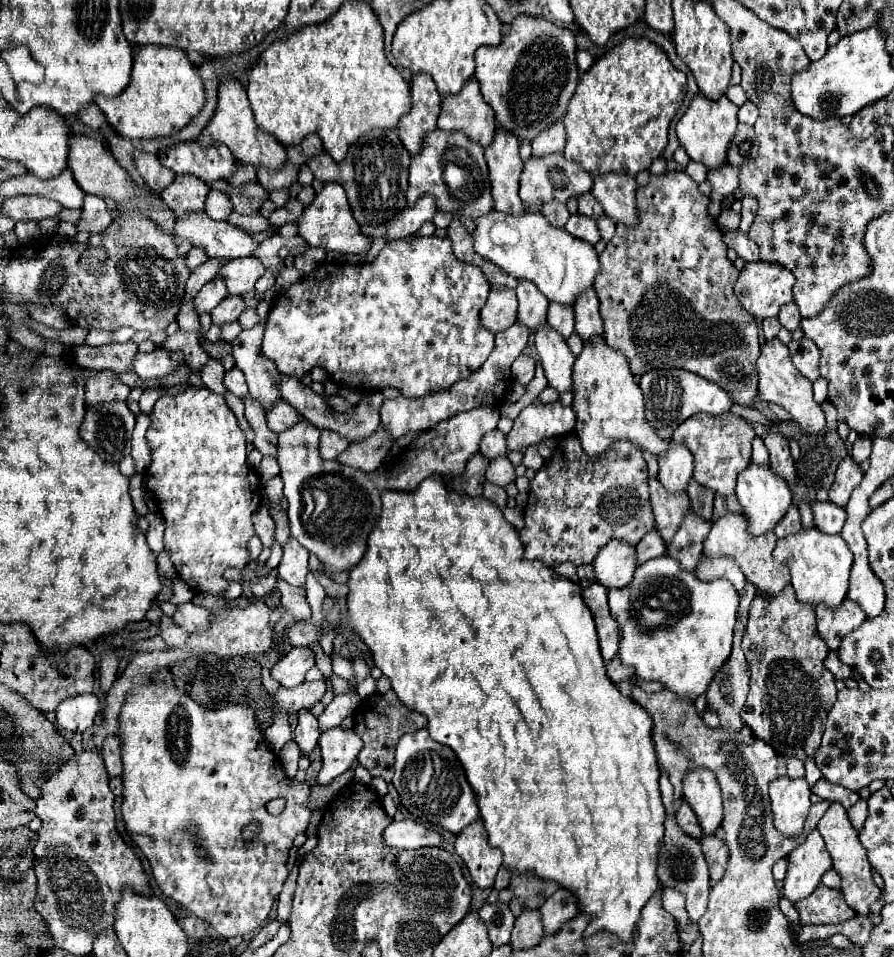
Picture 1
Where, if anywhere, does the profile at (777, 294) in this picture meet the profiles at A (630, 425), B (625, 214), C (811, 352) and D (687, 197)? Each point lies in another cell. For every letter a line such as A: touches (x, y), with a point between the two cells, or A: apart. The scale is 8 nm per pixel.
A: apart
B: apart
C: apart
D: touches (739, 300)

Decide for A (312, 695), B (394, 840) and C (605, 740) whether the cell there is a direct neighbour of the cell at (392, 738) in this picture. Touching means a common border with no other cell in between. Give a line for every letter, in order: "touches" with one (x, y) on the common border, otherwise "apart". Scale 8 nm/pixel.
A: apart
B: apart
C: touches (409, 707)

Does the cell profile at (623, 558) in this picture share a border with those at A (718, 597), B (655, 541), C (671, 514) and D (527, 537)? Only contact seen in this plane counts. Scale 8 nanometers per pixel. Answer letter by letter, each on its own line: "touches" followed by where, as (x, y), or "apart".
A: touches (628, 583)
B: touches (636, 554)
C: apart
D: touches (610, 541)

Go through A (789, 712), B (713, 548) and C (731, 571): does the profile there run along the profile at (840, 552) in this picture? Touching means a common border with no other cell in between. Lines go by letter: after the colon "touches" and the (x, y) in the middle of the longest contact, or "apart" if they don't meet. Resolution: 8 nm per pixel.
A: touches (799, 599)
B: touches (780, 562)
C: apart

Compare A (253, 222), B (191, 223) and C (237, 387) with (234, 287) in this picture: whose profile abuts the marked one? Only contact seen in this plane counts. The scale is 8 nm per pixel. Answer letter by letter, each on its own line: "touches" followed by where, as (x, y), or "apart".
A: apart
B: touches (240, 257)
C: apart

